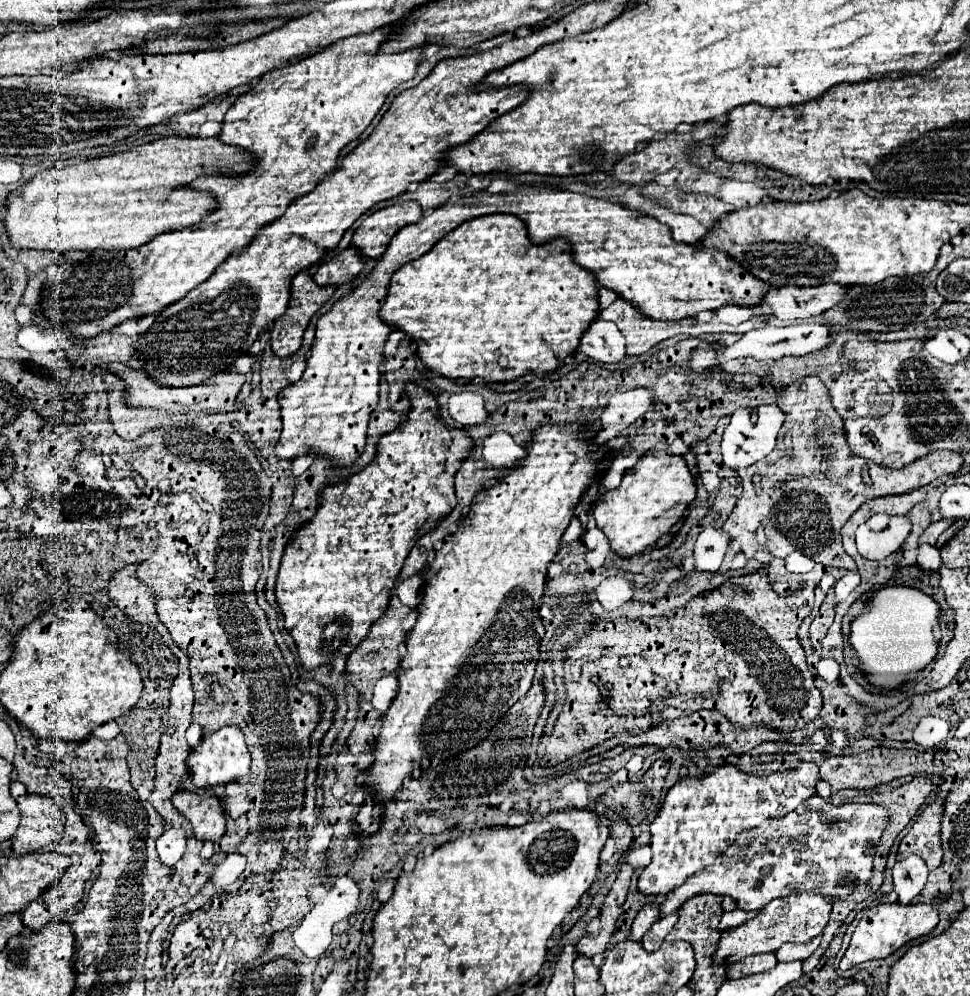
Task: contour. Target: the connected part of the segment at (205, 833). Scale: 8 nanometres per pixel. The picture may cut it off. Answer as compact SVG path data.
M187 790L175 792L173 806L191 822L197 840L219 842L225 834L225 812L221 800L211 794L193 794Z

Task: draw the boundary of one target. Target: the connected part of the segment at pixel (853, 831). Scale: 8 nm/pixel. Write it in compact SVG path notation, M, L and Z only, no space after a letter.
M813 794L805 802L801 802L793 812L785 814L783 818L765 820L761 826L743 830L743 840L735 840L723 854L717 856L715 864L693 874L681 888L675 888L665 896L661 904L661 914L671 914L677 910L685 900L697 894L719 894L731 896L741 910L761 910L769 900L783 898L789 894L799 892L815 892L823 898L831 900L845 900L855 888L865 884L871 878L873 870L873 856L879 844L879 838L889 822L889 814L885 808L877 804L831 804L829 800Z

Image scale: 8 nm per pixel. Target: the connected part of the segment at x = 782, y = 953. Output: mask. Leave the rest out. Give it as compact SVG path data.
M815 936L811 938L807 944L797 944L797 942L789 942L789 944L783 944L779 950L777 950L777 960L779 962L795 962L795 960L807 960L817 948L819 948L819 942L821 942L821 936Z

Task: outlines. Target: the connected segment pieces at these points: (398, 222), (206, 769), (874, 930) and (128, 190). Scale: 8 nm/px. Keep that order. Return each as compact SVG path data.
M415 200L385 206L369 214L353 234L353 246L357 246L367 258L379 258L389 240L407 224L415 224L421 218L421 206Z
M223 726L215 734L209 734L201 740L199 748L195 748L189 754L187 764L191 770L193 784L197 788L211 788L211 786L229 784L229 782L235 782L235 780L247 776L251 772L251 754L245 746L243 732L237 726Z
M879 904L875 908L869 908L865 912L865 916L859 920L859 924L855 926L853 936L851 936L851 944L845 952L845 956L841 958L839 968L845 972L845 970L861 964L861 962L867 962L867 960L887 958L889 954L893 954L895 950L899 950L907 942L929 934L937 926L937 922L939 922L937 910L931 904L907 904L907 906Z
M167 136L167 138L159 138L155 142L149 144L141 144L137 150L127 150L127 152L117 152L111 156L103 156L103 158L93 158L75 166L65 166L65 168L49 168L43 170L39 174L35 174L29 182L21 184L17 190L13 190L7 196L7 212L3 216L5 228L7 228L7 236L9 236L9 244L13 248L35 248L35 250L53 250L53 252L69 252L69 250L129 250L129 248L139 248L139 244L149 242L157 232L167 232L167 230L175 230L175 228L187 228L189 224L197 224L197 220L201 220L201 216L205 216L205 212L213 210L213 196L209 196L207 192L195 192L185 188L187 182L195 180L201 174L243 174L251 170L251 158L249 154L245 154L241 148L237 146L227 146L221 144L217 138L183 138L183 136Z

